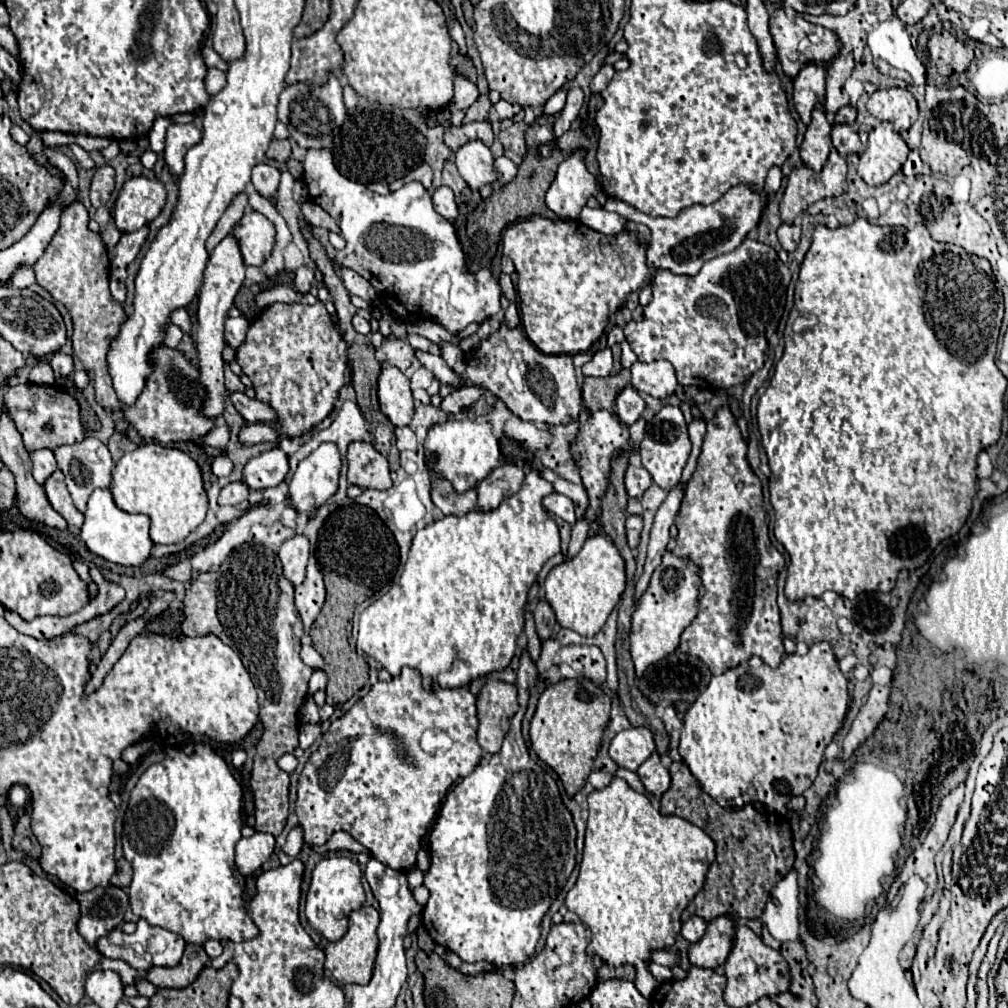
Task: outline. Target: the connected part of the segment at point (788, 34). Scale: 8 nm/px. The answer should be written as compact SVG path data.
M783 10L771 12L771 16L769 16L769 32L773 36L781 68L783 68L785 76L789 76L789 78L795 78L805 64L813 62L813 64L827 66L841 54L841 42L839 42L839 36L833 30L811 24L811 22L807 22L803 18L789 18Z

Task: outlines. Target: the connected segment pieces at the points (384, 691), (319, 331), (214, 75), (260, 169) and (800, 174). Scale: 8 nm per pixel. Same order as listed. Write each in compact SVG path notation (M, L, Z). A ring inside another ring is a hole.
M403 668L401 676L399 678L393 678L391 682L377 682L371 686L371 690L359 700L355 702L355 706L345 712L341 718L333 720L329 730L323 734L321 738L321 744L319 748L311 754L309 762L305 764L301 776L299 776L299 784L297 784L297 816L299 816L299 824L303 826L305 830L305 842L309 846L321 846L325 844L333 832L337 830L345 830L349 832L357 842L361 842L365 848L371 850L371 856L377 858L381 864L393 868L393 870L401 870L401 872L409 872L413 866L415 866L415 856L421 848L421 838L429 832L431 828L431 822L435 820L441 804L443 804L443 798L447 796L447 790L459 780L463 778L465 774L469 774L477 764L479 760L483 758L483 750L481 746L477 744L477 708L475 708L475 702L477 698L467 690L467 688L455 688L455 690L425 690L421 686L421 676L417 674L417 670L413 668ZM435 728L435 752L425 752L423 750L423 744L421 744L421 738L427 730L433 730Z
M323 302L315 306L309 304L273 304L263 310L263 314L249 326L247 342L237 350L237 362L241 370L251 378L257 392L257 400L271 404L277 410L279 434L295 438L311 430L323 418L329 416L335 402L339 400L339 390L351 382L351 368L347 366L349 344L333 328L329 312Z
M209 68L205 76L205 86L211 96L217 94L225 86L225 72L221 72L219 68Z
M259 162L253 166L253 186L257 188L257 192L265 198L273 196L279 188L279 170L265 164L265 162Z
M831 150L827 164L817 174L809 166L793 170L787 178L787 188L781 198L779 216L785 224L793 224L809 204L827 196L841 196L847 188L847 162L837 150Z

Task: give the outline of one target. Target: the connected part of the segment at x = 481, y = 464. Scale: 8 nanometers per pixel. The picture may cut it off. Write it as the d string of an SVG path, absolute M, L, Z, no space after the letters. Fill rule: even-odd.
M447 420L429 430L425 440L425 464L435 474L435 478L445 478L453 484L457 494L475 488L491 470L499 466L499 440L491 432L489 422L473 420Z

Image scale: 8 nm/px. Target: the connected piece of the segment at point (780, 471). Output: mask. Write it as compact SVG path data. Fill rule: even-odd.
M857 218L849 226L835 230L817 226L813 242L801 264L799 280L795 286L795 306L789 314L785 328L785 352L776 364L769 388L761 396L757 407L757 423L761 444L767 452L771 466L769 494L775 510L775 538L789 554L789 576L785 596L795 602L807 596L819 598L823 592L833 590L839 596L855 598L861 592L891 592L901 568L915 570L925 564L935 546L957 534L965 524L971 500L977 492L977 454L995 444L1001 434L1003 420L1003 394L1007 388L1005 376L995 366L995 346L1003 320L1003 294L995 286L995 276L985 258L969 256L955 244L941 244L929 236L929 246L913 246L907 238L907 228L877 226L865 218ZM919 262L937 264L935 274L921 274Z

